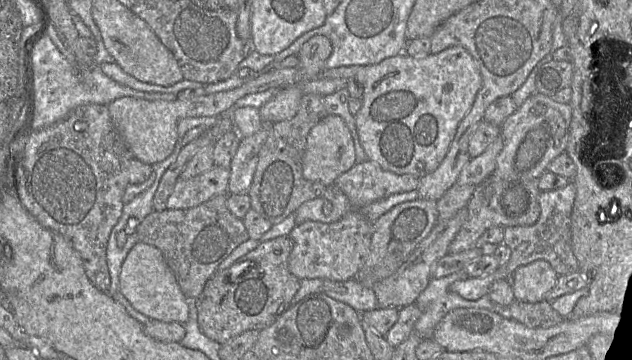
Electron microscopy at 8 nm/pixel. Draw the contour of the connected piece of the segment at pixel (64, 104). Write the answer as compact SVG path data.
M48 34L35 45L31 60L34 73L32 130L40 130L61 121L73 108L83 104L108 105L121 97L133 97L148 101L173 101L177 99L176 94L142 92L121 85L105 75L97 64L88 67L88 69L77 69L59 51Z

